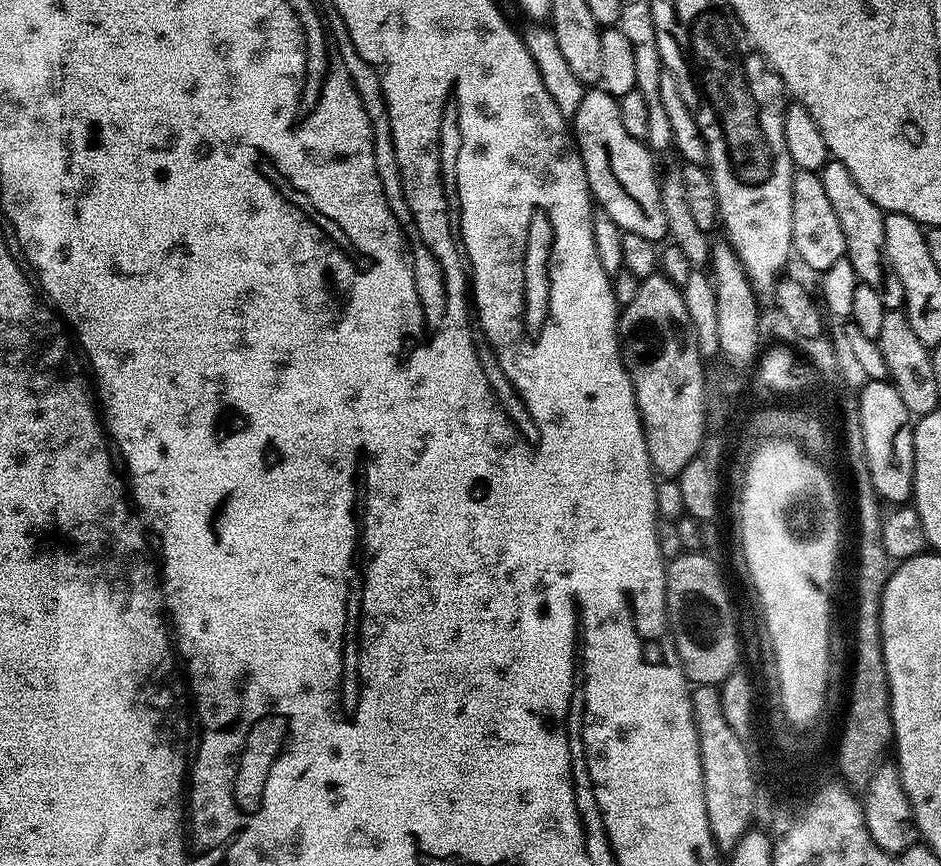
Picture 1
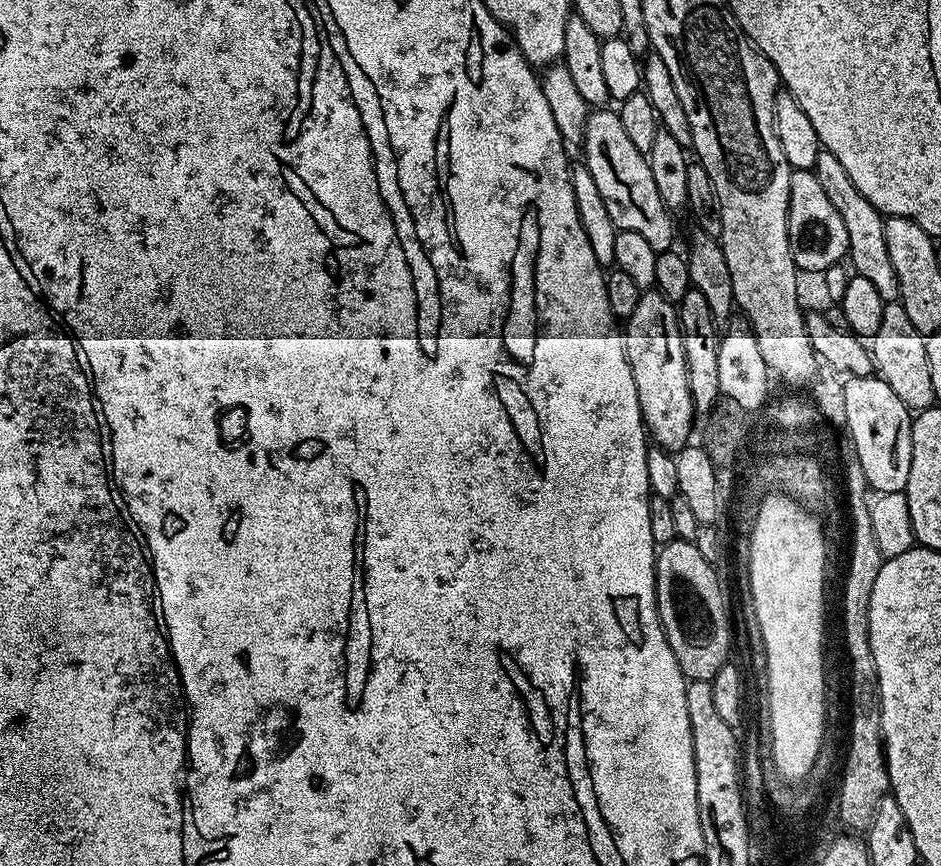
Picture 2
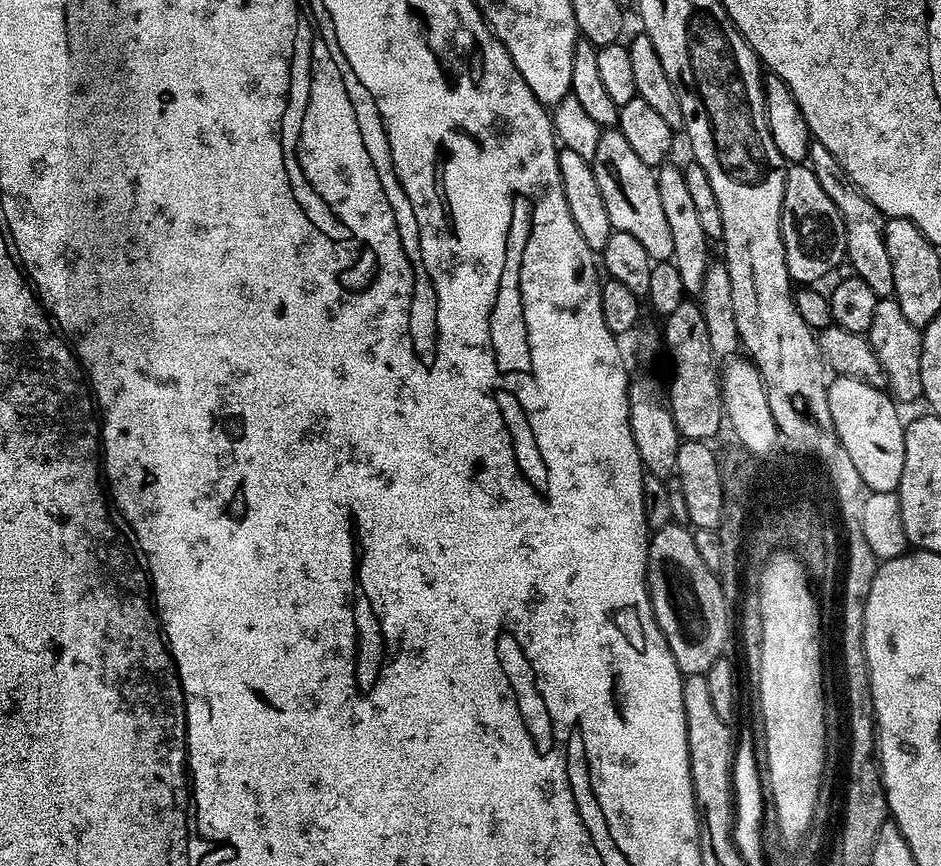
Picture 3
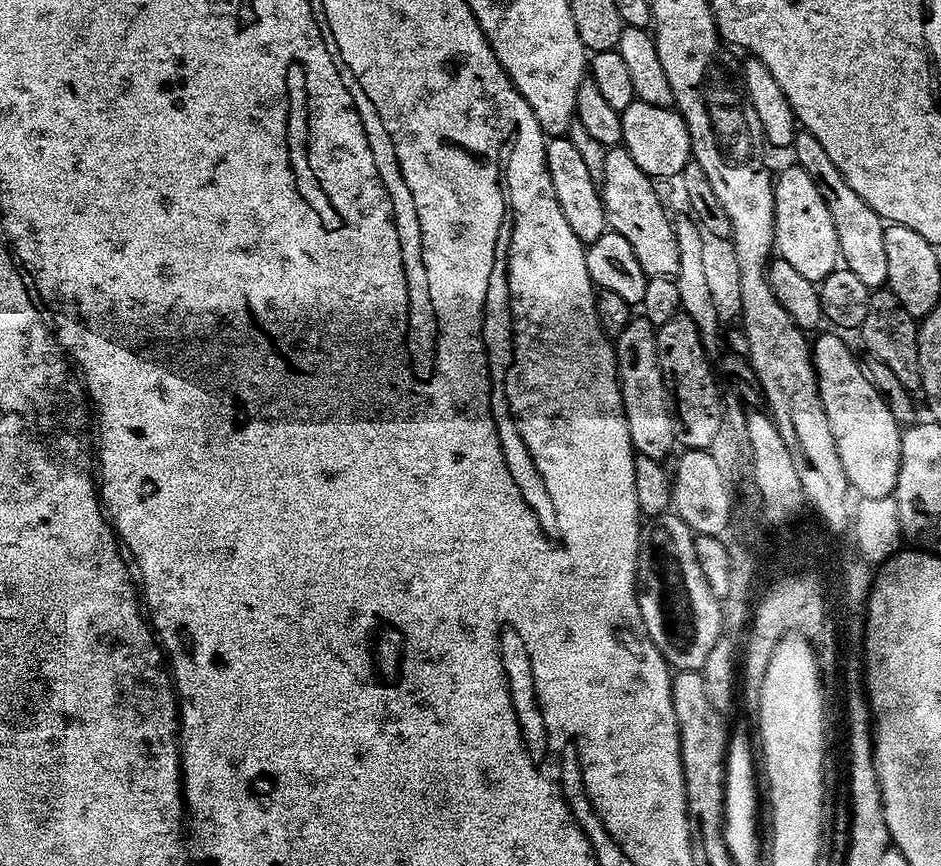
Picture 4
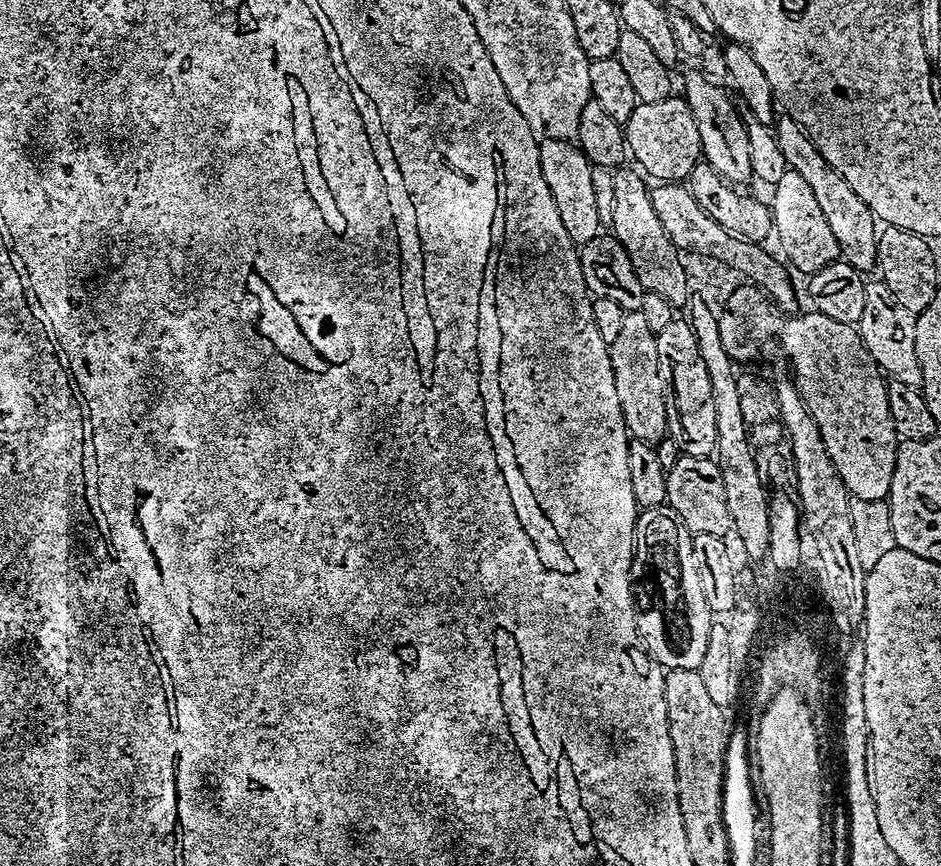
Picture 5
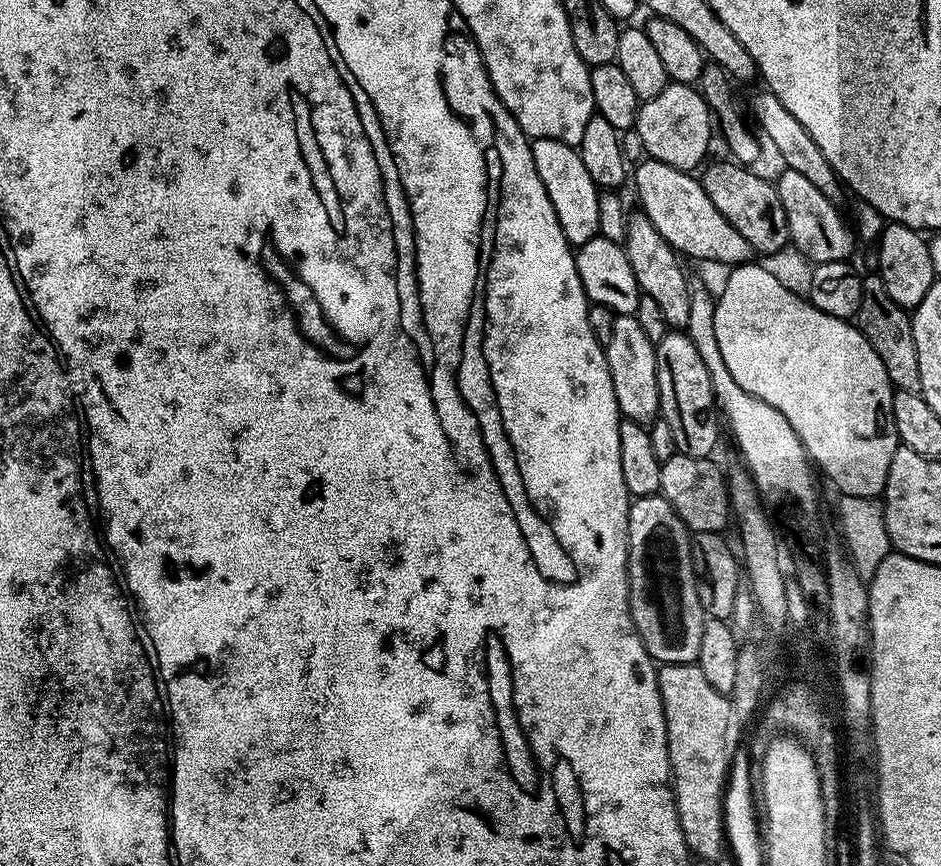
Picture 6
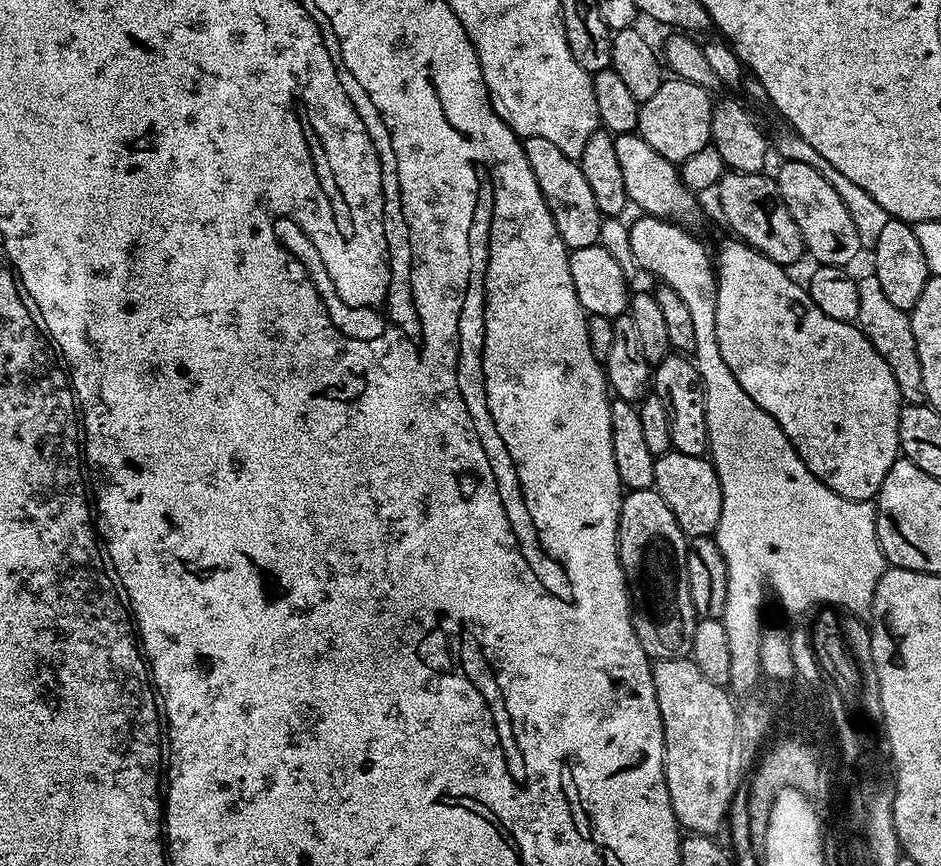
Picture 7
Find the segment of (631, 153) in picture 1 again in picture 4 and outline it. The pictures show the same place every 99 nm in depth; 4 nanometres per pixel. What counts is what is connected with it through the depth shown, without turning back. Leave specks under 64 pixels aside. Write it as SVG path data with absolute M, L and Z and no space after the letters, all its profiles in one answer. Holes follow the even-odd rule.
M612 146L606 151L606 162L602 162L602 178L598 181L600 198L604 201L604 216L608 219L608 228L622 234L626 242L630 242L630 250L634 250L634 258L638 258L638 266L642 266L644 275L675 277L678 270L678 238L674 238L673 221L664 213L664 204L656 193L653 177L647 176L630 158L630 154L622 146Z

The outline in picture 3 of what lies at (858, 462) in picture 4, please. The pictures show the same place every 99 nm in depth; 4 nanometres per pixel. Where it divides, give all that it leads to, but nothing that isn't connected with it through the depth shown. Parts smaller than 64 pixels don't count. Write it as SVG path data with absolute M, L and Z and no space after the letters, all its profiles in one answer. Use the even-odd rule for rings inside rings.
M836 376L828 385L828 401L830 414L836 427L836 438L845 448L850 461L854 462L855 469L862 476L862 482L874 492L894 492L900 487L902 466L904 465L904 429L905 421L900 421L901 409L897 401L887 391L870 386L858 378Z

